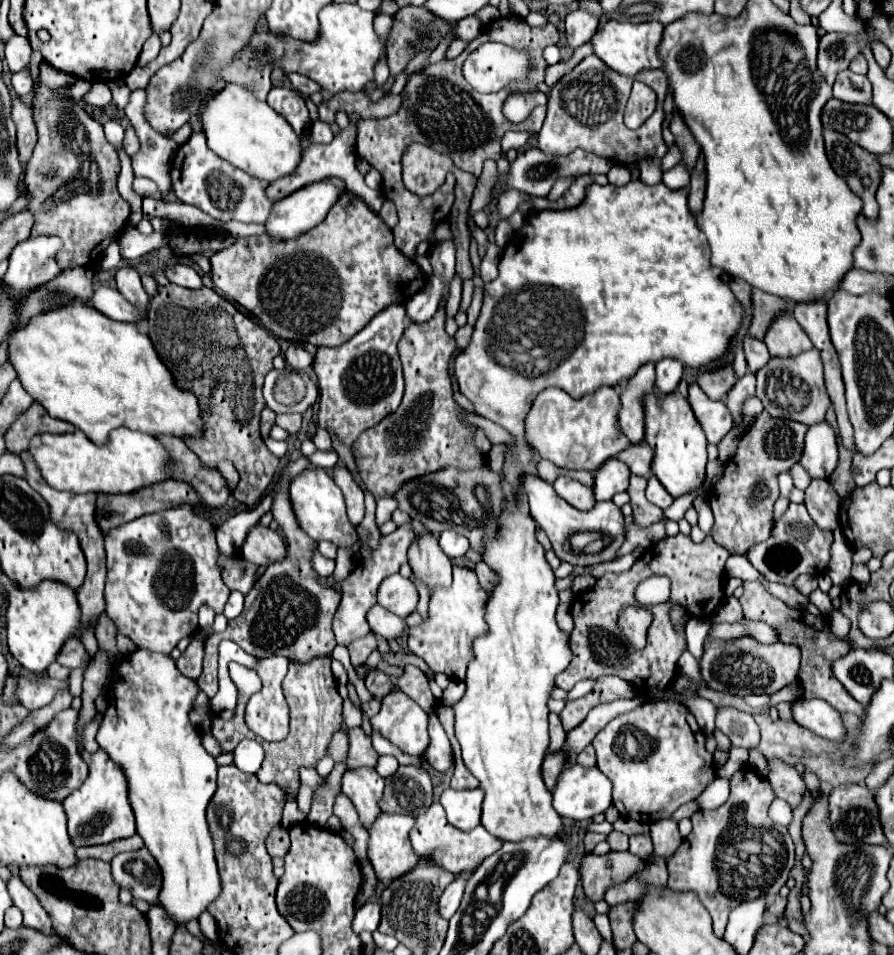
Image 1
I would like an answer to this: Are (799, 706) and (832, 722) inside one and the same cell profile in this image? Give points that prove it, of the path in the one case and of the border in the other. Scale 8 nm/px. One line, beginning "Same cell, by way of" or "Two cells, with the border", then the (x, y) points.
Same cell, by way of (814, 717)

